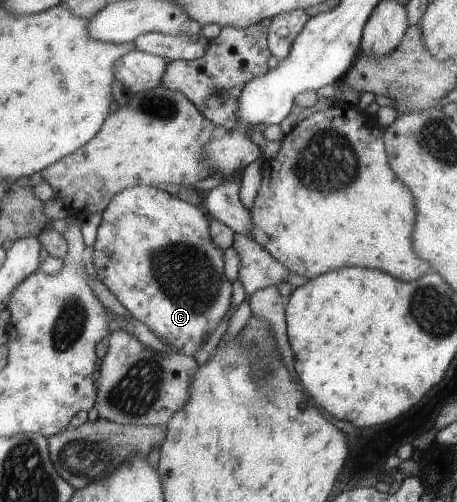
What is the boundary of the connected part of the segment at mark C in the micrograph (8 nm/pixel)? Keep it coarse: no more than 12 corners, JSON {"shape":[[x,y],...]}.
{"shape":[[119,193],[92,248],[121,306],[183,355],[229,310],[209,218]]}

